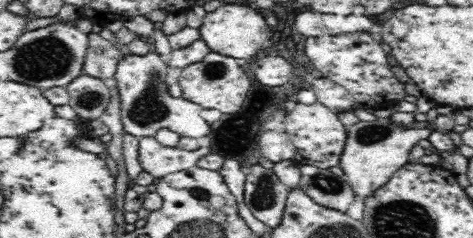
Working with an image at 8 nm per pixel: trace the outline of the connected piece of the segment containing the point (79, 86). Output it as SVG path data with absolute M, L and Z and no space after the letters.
M83 73L64 86L68 91L68 104L77 115L86 120L100 118L110 101L109 81L96 79Z

